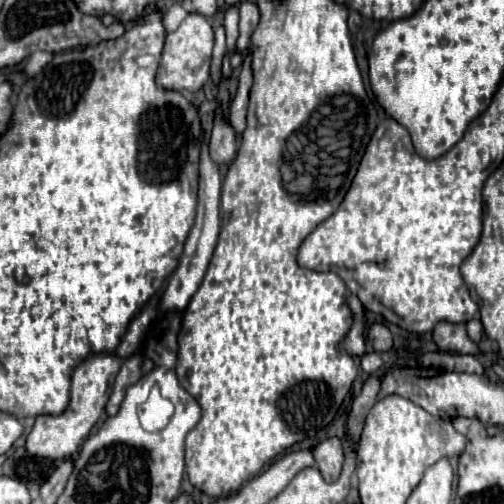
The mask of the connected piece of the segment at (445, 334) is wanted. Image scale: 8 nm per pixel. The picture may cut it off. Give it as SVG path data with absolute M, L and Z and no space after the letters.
M438 322L434 326L434 342L440 350L448 350L456 354L476 354L478 352L478 346L466 334L466 324Z

